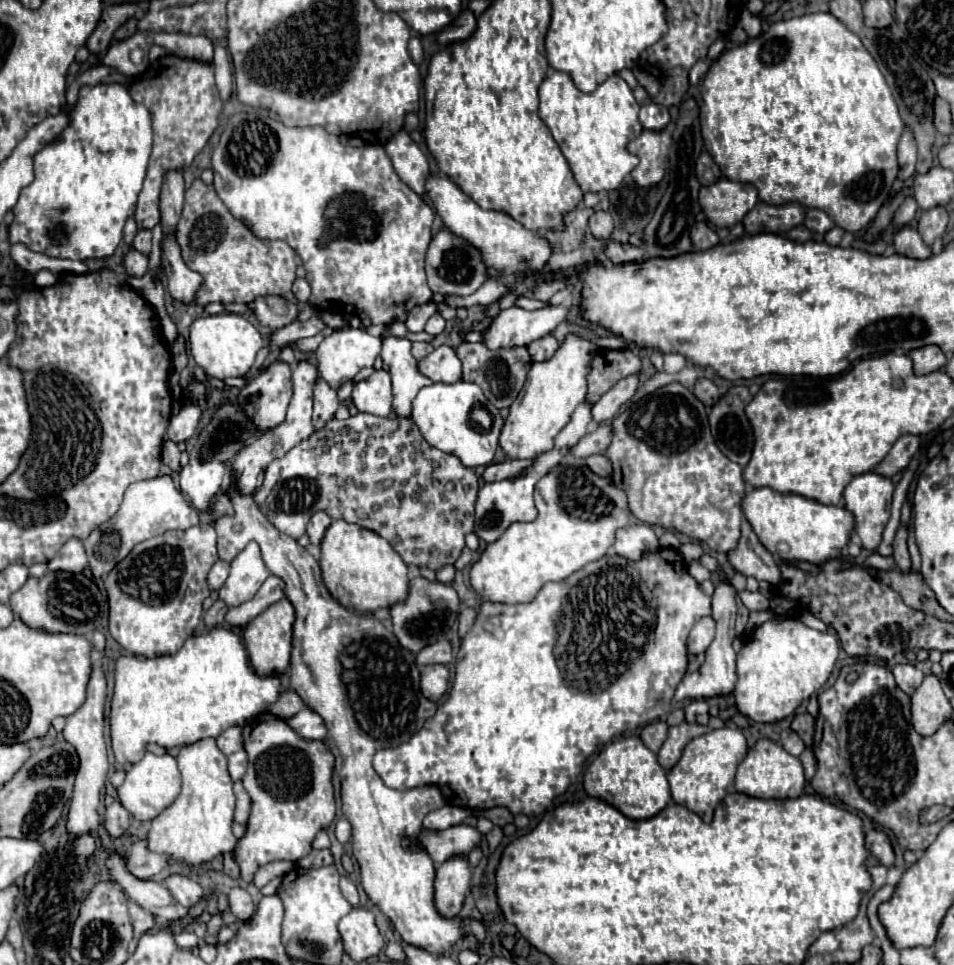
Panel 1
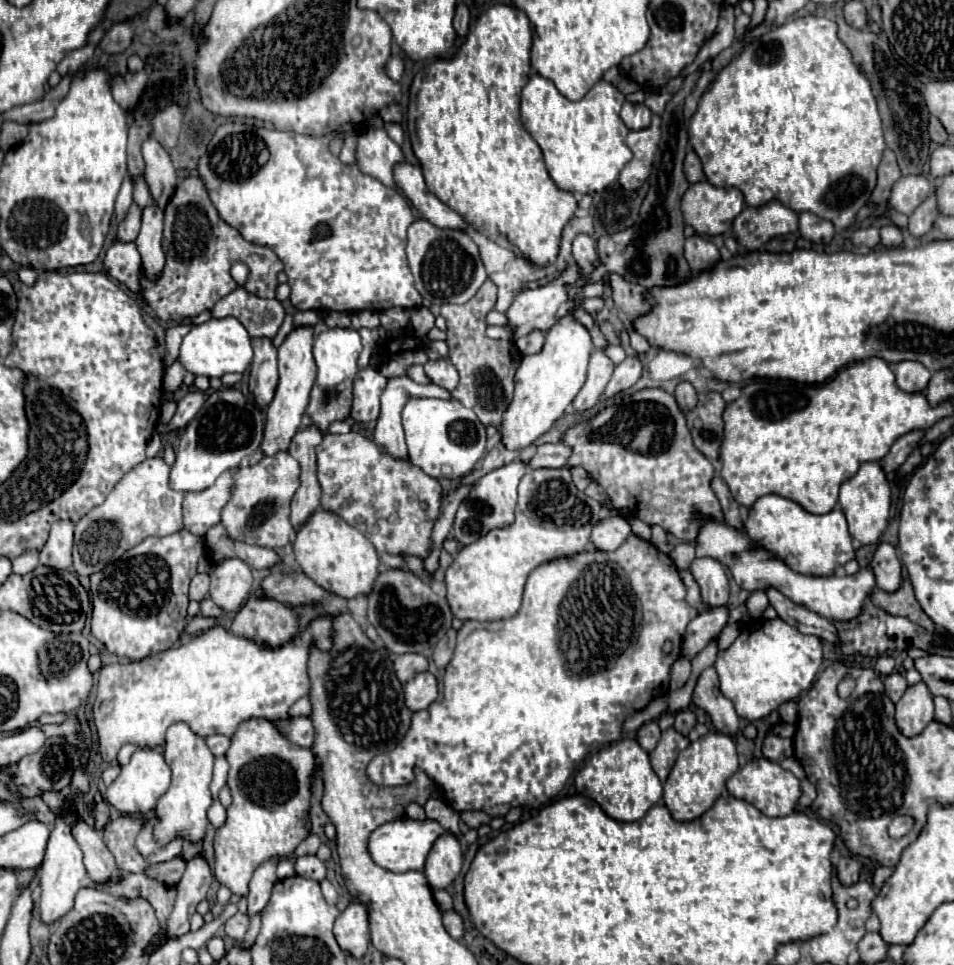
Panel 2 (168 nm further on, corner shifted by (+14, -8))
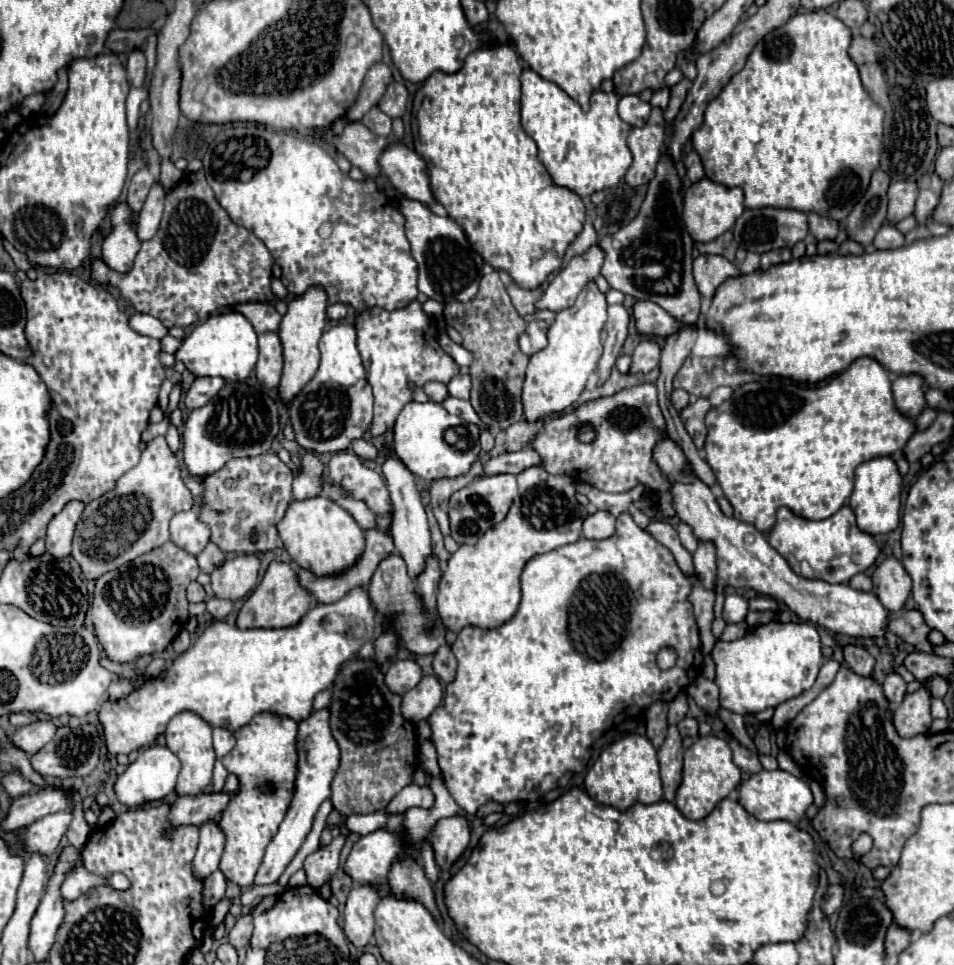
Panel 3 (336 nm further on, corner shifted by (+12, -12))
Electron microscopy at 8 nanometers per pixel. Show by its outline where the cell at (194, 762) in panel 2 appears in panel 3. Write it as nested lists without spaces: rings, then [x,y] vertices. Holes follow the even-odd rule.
[[[179,712],[177,716],[171,718],[167,732],[167,748],[171,752],[177,754],[177,758],[181,760],[183,768],[179,772],[179,780],[177,780],[177,794],[179,796],[187,796],[187,794],[199,794],[203,792],[209,782],[211,782],[211,774],[213,774],[213,764],[215,764],[215,750],[213,750],[213,742],[211,742],[211,726],[195,712]]]

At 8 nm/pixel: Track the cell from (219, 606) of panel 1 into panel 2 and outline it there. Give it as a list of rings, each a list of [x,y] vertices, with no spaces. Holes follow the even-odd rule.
[[[203,598],[201,600],[201,616],[205,616],[205,618],[219,618],[221,614],[223,614],[223,610],[211,598]]]

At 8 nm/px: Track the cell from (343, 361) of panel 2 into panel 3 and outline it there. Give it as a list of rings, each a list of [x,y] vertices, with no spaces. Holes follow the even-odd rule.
[[[335,324],[323,332],[319,340],[319,368],[315,376],[289,402],[289,422],[297,444],[315,454],[335,454],[351,446],[351,440],[361,438],[373,418],[373,392],[365,376],[365,366],[355,344],[353,324]]]

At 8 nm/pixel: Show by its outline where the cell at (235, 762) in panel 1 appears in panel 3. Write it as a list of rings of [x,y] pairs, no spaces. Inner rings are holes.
[[[217,760],[217,762],[215,762],[215,770],[213,770],[213,792],[223,790],[225,778],[227,778],[227,770],[225,770],[225,766]]]

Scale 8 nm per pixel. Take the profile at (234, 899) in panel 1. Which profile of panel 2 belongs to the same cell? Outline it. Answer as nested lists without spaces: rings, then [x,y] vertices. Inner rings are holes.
[[[237,912],[235,916],[231,916],[227,922],[225,922],[225,934],[231,936],[233,940],[243,940],[245,932],[247,932],[247,926],[249,926],[249,918],[241,912]]]

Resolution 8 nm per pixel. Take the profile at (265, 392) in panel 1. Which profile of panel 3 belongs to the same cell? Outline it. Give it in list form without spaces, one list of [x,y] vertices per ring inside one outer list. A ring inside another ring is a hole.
[[[277,332],[259,334],[259,360],[257,360],[257,378],[267,386],[275,388],[281,380],[283,370],[283,348]]]

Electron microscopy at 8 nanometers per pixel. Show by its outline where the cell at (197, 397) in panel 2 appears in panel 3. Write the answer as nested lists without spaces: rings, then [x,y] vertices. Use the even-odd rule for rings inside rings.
[[[195,378],[195,382],[191,384],[187,396],[185,396],[185,404],[189,410],[201,408],[205,406],[211,396],[215,396],[219,390],[223,388],[223,378]]]

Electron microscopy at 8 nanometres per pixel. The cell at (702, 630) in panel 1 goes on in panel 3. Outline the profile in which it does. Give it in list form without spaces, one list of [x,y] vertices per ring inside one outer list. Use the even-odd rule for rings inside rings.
[[[729,594],[725,598],[725,610],[723,610],[723,618],[727,624],[737,624],[743,622],[745,616],[749,612],[749,602],[747,598],[739,596],[739,594]]]

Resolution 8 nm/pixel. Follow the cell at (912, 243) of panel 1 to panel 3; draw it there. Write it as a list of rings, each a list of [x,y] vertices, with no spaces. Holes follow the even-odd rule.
[[[883,224],[881,230],[877,232],[873,246],[877,250],[891,250],[891,248],[901,248],[905,244],[903,234],[893,226],[893,224]]]

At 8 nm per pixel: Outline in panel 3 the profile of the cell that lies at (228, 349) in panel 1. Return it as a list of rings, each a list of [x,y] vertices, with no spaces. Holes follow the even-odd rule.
[[[225,312],[211,316],[183,340],[175,358],[195,376],[221,376],[225,380],[245,380],[257,362],[257,334],[241,312]]]

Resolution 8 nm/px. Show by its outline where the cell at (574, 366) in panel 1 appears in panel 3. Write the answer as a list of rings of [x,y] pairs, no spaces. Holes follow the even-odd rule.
[[[595,282],[577,296],[575,304],[561,310],[549,328],[549,344],[531,356],[527,366],[527,378],[523,384],[523,408],[525,420],[539,420],[553,412],[567,410],[583,392],[589,374],[595,370],[599,356],[603,354],[601,330],[607,322],[605,294],[599,292]]]

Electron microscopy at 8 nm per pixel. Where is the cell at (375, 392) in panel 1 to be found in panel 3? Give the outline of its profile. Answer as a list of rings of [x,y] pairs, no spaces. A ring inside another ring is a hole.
[[[411,302],[407,308],[387,312],[383,308],[367,308],[355,316],[357,348],[361,352],[367,380],[375,394],[375,414],[371,424],[373,438],[383,436],[393,428],[401,408],[413,400],[415,388],[437,380],[447,384],[459,374],[455,360],[439,346],[437,328],[429,314],[423,312],[421,302]]]

